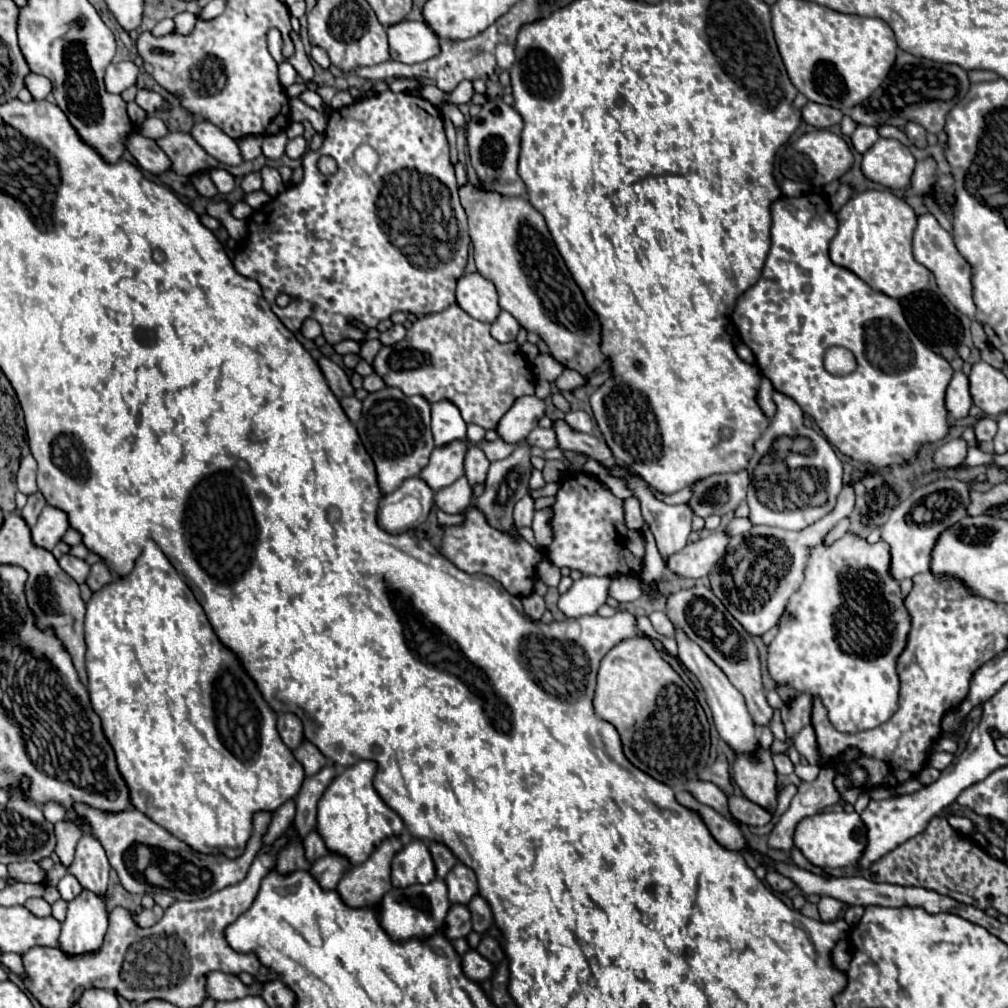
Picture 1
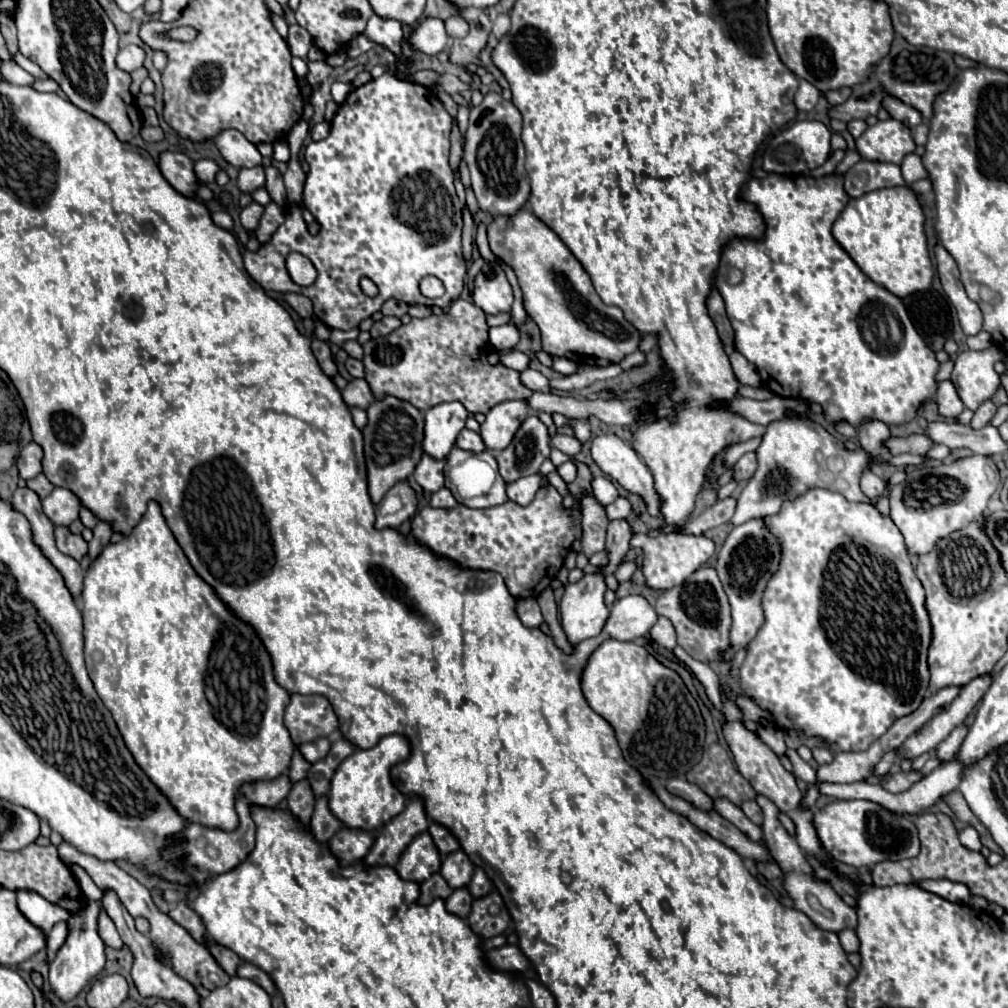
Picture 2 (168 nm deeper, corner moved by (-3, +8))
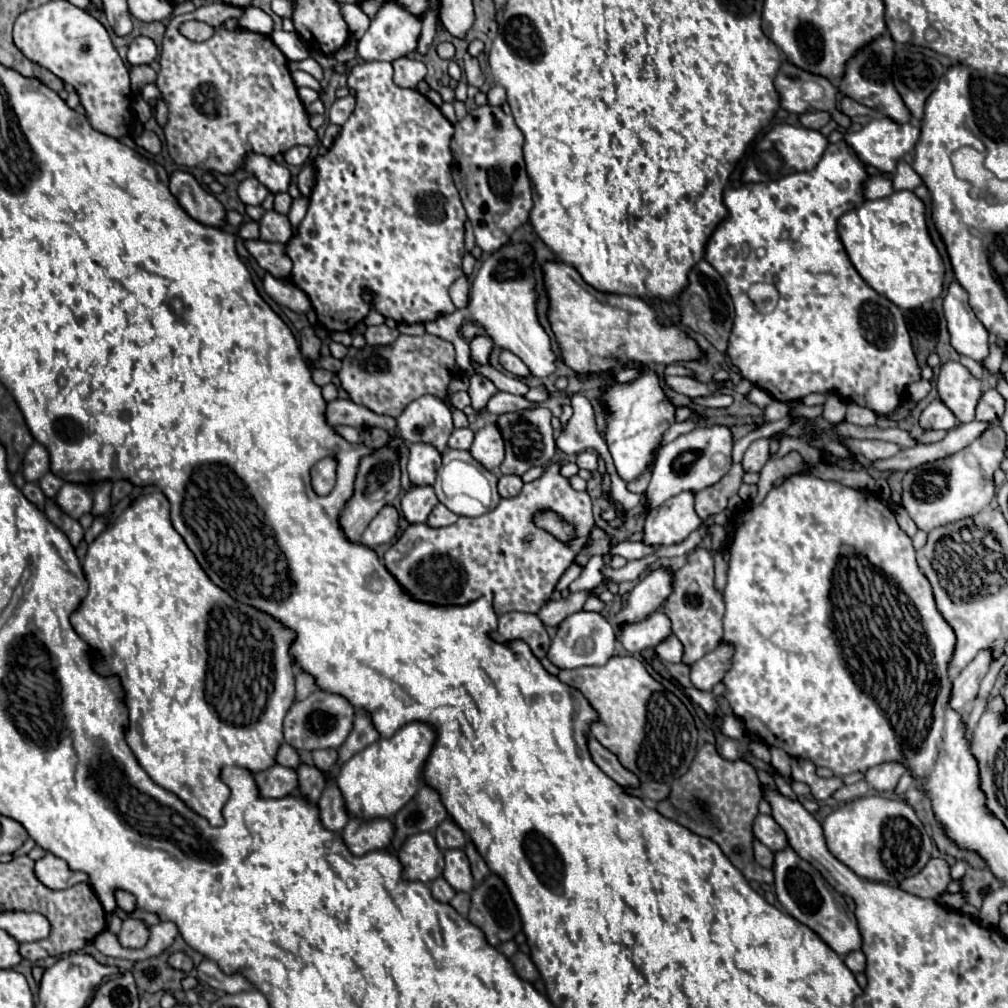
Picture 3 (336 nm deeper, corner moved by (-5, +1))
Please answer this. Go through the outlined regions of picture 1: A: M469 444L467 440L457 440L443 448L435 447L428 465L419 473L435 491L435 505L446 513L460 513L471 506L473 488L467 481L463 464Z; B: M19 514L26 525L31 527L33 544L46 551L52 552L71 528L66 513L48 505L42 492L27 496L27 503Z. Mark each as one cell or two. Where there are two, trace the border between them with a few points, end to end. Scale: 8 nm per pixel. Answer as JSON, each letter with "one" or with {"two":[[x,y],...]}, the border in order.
{"A":{"two":[[464,476],[460,476],[450,484],[435,491]]},"B":{"two":[[47,504],[39,512],[36,521],[31,527]]}}

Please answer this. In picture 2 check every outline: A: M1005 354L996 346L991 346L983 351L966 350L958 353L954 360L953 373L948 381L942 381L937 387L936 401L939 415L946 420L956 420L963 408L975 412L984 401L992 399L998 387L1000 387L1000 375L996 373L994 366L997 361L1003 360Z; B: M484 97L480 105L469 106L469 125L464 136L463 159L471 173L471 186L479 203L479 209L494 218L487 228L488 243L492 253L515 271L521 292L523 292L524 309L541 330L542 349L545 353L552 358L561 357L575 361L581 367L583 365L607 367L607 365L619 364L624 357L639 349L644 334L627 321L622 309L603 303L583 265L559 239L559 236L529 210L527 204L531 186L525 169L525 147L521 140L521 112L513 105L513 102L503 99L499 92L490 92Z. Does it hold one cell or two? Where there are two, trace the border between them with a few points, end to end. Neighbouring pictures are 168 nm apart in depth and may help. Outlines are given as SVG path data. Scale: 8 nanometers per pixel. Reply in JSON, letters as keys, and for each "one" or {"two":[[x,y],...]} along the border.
{"A":{"two":[[950,379],[956,393],[964,407]]},"B":{"two":[[526,207],[521,208],[510,216],[494,218]]}}

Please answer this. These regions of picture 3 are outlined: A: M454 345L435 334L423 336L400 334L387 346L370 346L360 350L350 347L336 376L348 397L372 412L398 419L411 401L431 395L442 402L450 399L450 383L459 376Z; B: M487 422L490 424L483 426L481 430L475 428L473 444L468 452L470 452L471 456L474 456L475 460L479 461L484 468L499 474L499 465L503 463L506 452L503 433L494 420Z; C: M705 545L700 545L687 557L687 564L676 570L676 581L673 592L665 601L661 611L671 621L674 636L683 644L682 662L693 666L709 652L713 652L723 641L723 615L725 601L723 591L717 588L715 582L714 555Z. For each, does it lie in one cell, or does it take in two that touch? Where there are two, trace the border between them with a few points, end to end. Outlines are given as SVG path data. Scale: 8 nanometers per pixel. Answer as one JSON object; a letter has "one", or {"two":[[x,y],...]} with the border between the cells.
{"A":"one","B":"one","C":"one"}

